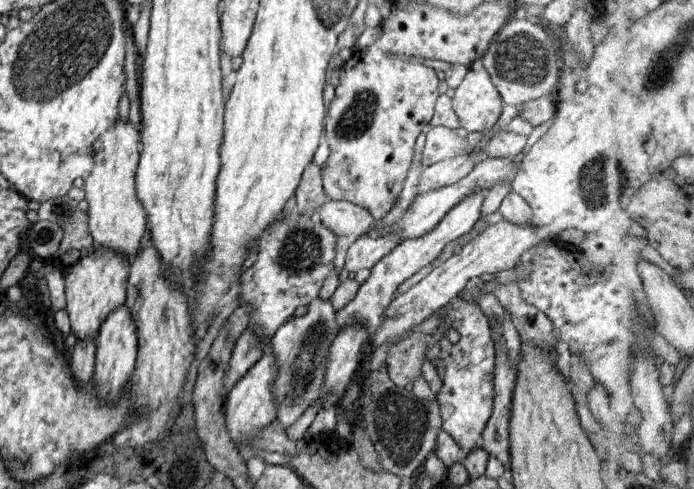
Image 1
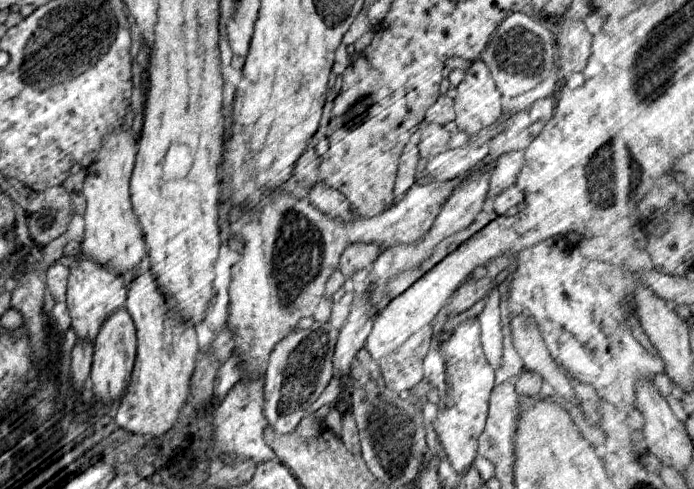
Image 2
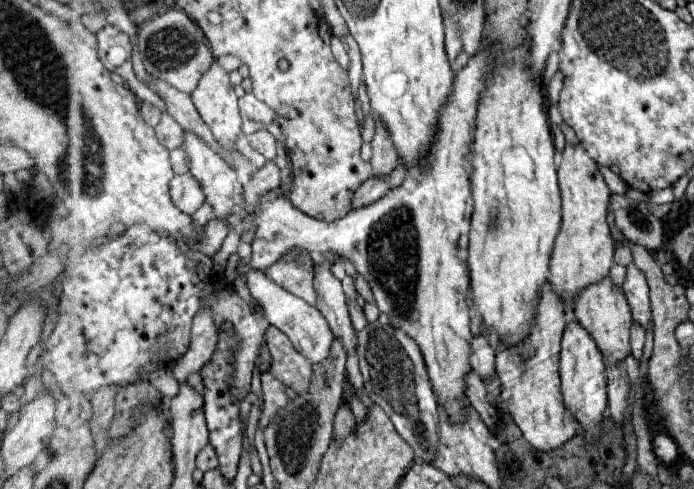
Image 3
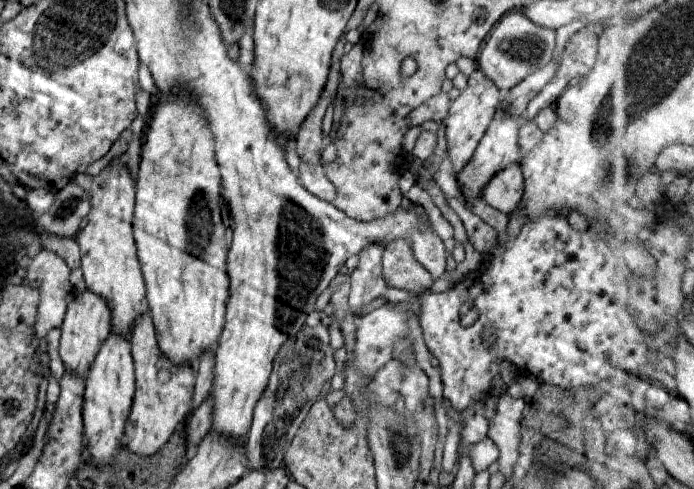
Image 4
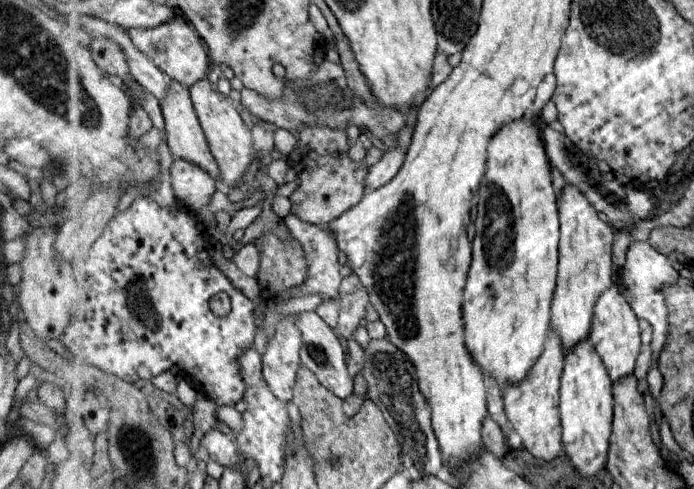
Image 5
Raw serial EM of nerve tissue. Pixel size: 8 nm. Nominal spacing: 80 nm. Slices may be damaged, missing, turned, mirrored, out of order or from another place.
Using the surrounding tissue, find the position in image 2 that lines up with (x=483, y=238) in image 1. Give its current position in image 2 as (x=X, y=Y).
(x=481, y=239)

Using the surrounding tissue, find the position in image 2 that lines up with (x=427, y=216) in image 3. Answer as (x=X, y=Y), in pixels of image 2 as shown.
(x=263, y=216)

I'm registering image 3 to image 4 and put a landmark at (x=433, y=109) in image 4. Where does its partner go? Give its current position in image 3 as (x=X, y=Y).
(x=260, y=109)

